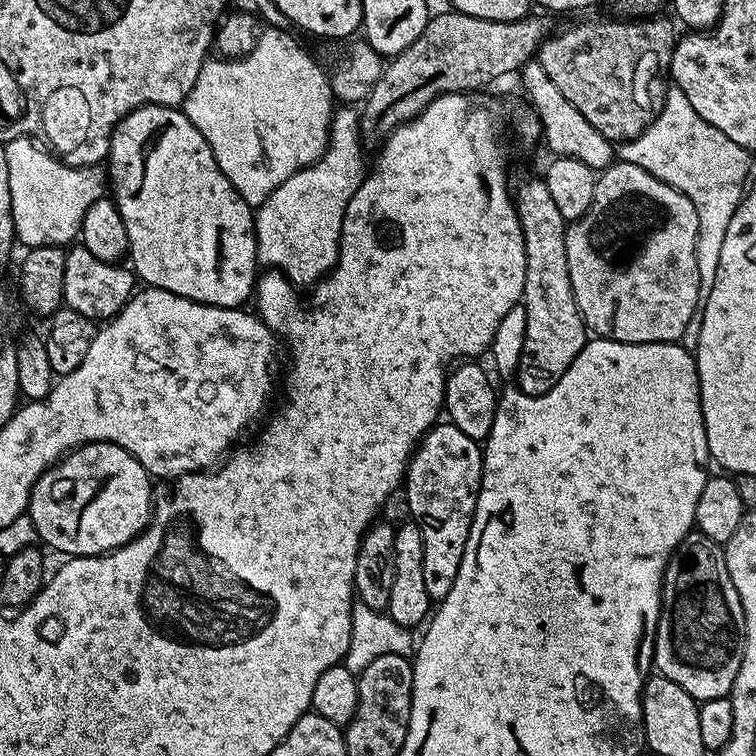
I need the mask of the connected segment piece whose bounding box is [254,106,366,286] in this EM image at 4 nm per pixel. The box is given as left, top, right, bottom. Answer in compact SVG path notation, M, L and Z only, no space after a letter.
M352 106L337 107L328 127L328 145L320 158L286 178L255 209L256 259L265 269L282 273L291 284L311 286L336 267L346 206L366 175L364 148L360 112Z

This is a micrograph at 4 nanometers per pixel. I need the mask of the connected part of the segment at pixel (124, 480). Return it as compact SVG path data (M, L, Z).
M94 442L73 448L67 456L57 460L34 482L34 490L28 499L27 519L32 519L32 528L56 552L65 552L65 557L103 556L123 544L129 544L139 532L144 531L152 519L154 495L153 477L122 446L110 442Z

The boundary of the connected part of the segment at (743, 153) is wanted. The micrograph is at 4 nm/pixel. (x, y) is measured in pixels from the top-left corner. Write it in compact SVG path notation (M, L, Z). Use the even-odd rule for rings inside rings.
M669 87L664 95L664 105L659 114L632 140L625 140L619 145L618 156L620 160L630 162L634 166L642 166L646 174L654 174L666 186L674 186L690 202L694 202L694 210L698 212L698 242L694 246L694 258L698 258L698 282L700 283L701 297L708 296L714 286L714 278L718 275L718 261L722 254L722 241L726 238L726 229L730 226L730 218L734 218L734 210L738 210L740 201L743 200L745 191L750 183L748 171L752 168L753 153L747 152L738 142L730 142L722 130L710 126L706 118L698 115L698 110L690 106L686 94L678 87Z

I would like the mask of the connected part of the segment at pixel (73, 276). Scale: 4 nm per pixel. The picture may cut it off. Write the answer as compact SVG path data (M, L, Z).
M82 246L69 247L65 251L64 257L66 258L66 270L62 274L63 307L76 311L93 322L111 320L113 316L118 315L124 309L128 299L137 291L138 277L131 267L124 268L125 265L123 263L107 264L102 262L102 258L94 258L94 254L90 254L90 250L86 250Z

